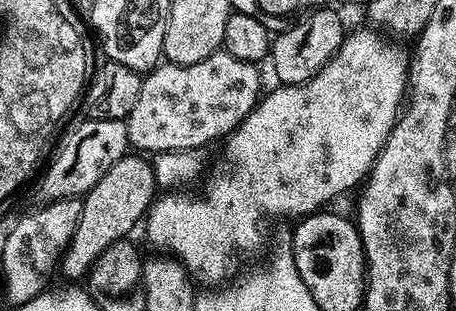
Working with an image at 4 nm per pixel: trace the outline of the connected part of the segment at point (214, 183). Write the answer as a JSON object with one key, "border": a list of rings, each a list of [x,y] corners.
{"border":[[[369,28],[370,30],[354,30],[345,35],[343,37],[342,43],[340,44],[340,48],[337,52],[332,56],[332,60],[328,60],[328,64],[324,64],[324,68],[320,68],[320,72],[316,72],[316,76],[312,78],[312,80],[308,80],[306,83],[304,83],[303,86],[284,86],[279,85],[277,87],[278,90],[274,90],[269,94],[269,92],[263,93],[261,97],[258,99],[257,106],[254,107],[254,111],[251,112],[246,119],[240,123],[240,125],[233,130],[233,132],[228,135],[228,137],[225,139],[226,142],[226,151],[222,154],[222,159],[219,160],[218,163],[215,164],[214,167],[209,167],[208,173],[205,175],[204,183],[206,182],[206,191],[203,192],[203,194],[182,194],[186,192],[166,192],[163,194],[166,194],[163,196],[155,197],[155,200],[153,204],[150,205],[150,209],[144,219],[144,227],[146,226],[146,238],[148,241],[150,241],[150,246],[152,249],[151,251],[157,252],[159,255],[162,256],[169,256],[171,258],[177,258],[179,262],[182,263],[182,265],[190,272],[191,275],[199,283],[202,282],[222,282],[225,280],[225,278],[233,279],[235,275],[239,273],[238,265],[241,264],[242,261],[245,260],[246,257],[249,256],[249,254],[254,254],[257,252],[258,249],[262,246],[262,226],[261,222],[265,220],[265,218],[294,218],[293,220],[301,220],[306,217],[307,214],[316,214],[319,213],[323,208],[329,207],[326,206],[329,204],[330,201],[333,200],[333,198],[338,198],[341,196],[342,193],[345,192],[345,190],[350,190],[353,188],[354,185],[357,187],[359,183],[363,181],[369,175],[369,172],[372,167],[374,167],[374,161],[377,160],[378,154],[382,149],[384,148],[384,144],[388,140],[388,136],[392,132],[392,128],[394,127],[395,122],[398,120],[398,116],[400,111],[403,109],[404,106],[404,99],[407,97],[408,94],[408,54],[406,51],[406,54],[404,51],[401,50],[398,46],[386,46],[387,39],[383,37],[381,33],[377,29]]]}

